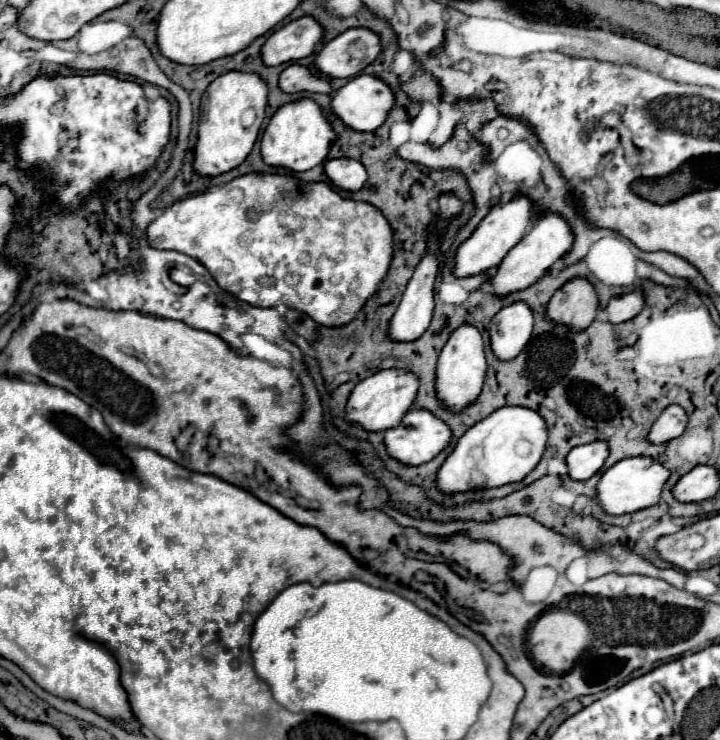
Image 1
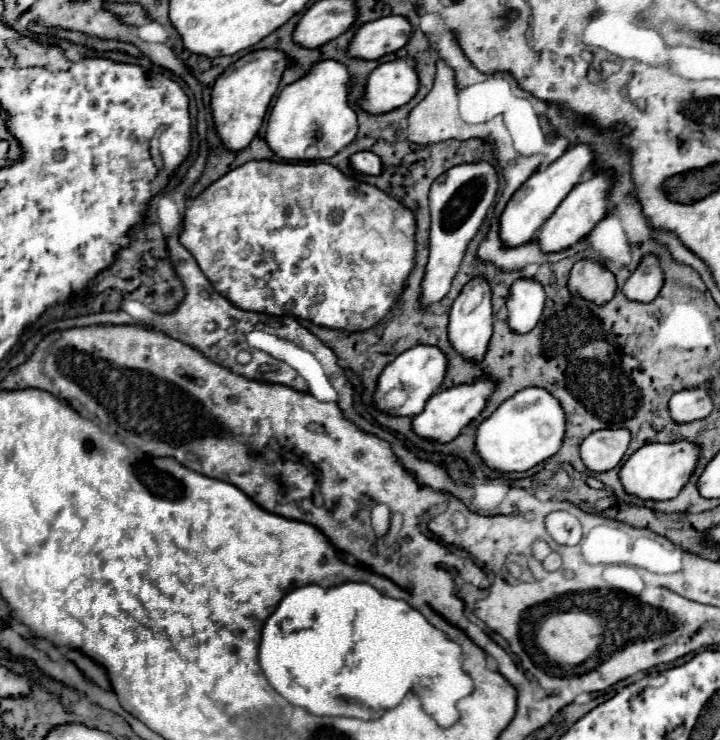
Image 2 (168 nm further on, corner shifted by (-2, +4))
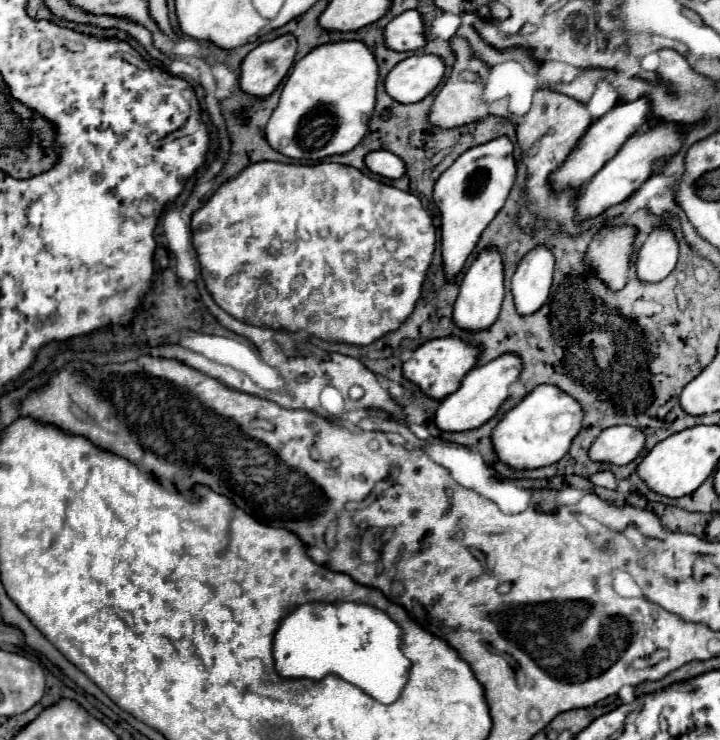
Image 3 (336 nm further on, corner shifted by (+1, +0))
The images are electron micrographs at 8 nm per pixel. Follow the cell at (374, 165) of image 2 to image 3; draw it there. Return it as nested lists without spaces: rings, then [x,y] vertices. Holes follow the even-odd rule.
[[[376,150],[376,152],[366,154],[364,164],[368,166],[370,172],[384,176],[384,178],[394,180],[394,178],[400,178],[404,174],[404,162],[398,156],[394,156],[392,152],[386,152],[386,150]]]

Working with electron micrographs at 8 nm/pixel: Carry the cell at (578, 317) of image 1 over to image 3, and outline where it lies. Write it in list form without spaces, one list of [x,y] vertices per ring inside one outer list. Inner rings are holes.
[[[608,226],[602,228],[588,246],[584,262],[604,280],[604,284],[618,292],[624,288],[630,274],[632,240],[636,230],[632,226]]]

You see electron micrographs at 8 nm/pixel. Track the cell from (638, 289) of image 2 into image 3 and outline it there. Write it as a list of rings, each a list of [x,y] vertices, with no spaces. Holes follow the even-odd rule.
[[[668,228],[654,230],[638,252],[634,274],[638,280],[656,284],[664,280],[676,266],[678,244]]]

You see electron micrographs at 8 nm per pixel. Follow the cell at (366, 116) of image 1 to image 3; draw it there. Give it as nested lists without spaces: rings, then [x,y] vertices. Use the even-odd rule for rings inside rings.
[[[414,54],[402,62],[398,62],[388,76],[384,78],[386,94],[400,102],[420,102],[428,96],[444,76],[444,64],[438,56]]]

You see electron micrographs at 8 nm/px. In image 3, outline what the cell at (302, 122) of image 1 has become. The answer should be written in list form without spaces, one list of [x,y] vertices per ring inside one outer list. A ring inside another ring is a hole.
[[[336,42],[314,48],[294,64],[280,102],[266,126],[268,144],[294,160],[322,160],[350,152],[366,134],[376,104],[378,64],[362,42]]]

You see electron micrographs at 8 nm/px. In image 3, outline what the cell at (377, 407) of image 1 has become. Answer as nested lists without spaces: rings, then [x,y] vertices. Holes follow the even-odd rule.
[[[436,338],[414,350],[412,358],[402,364],[402,376],[414,382],[428,398],[442,400],[452,394],[460,386],[460,380],[476,366],[478,354],[478,348],[466,344],[460,338]]]

